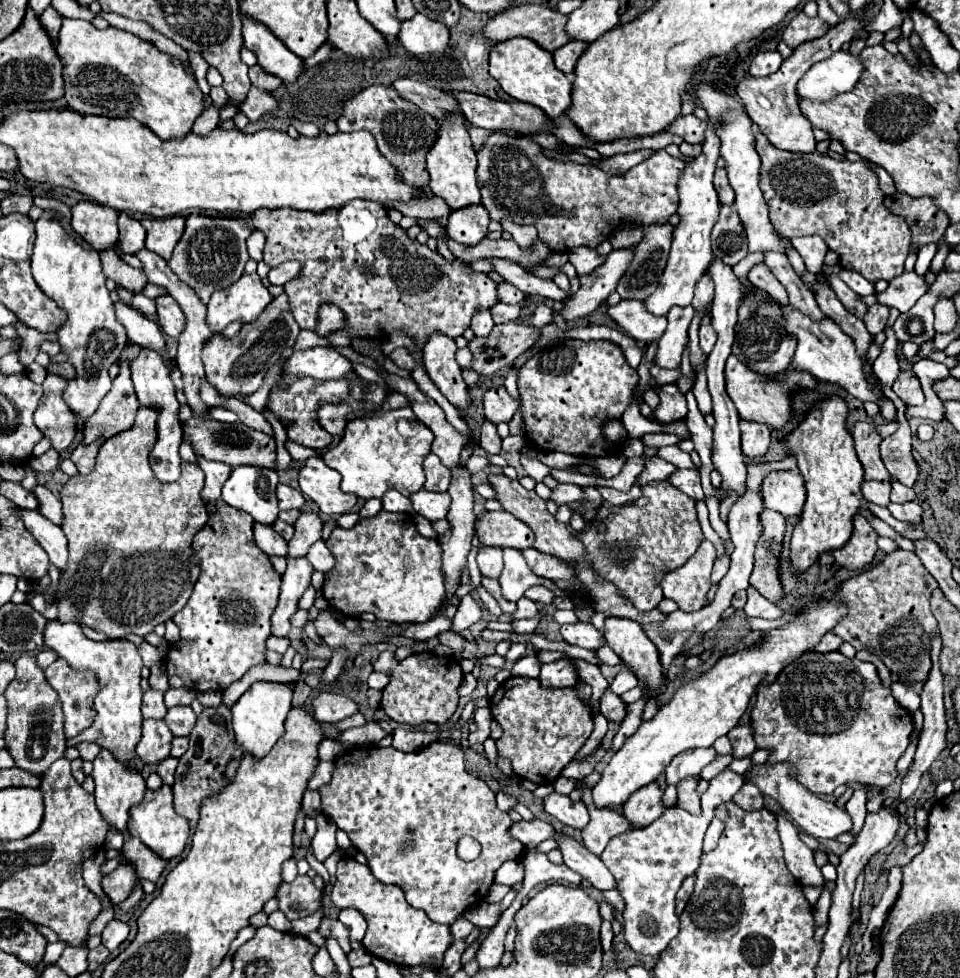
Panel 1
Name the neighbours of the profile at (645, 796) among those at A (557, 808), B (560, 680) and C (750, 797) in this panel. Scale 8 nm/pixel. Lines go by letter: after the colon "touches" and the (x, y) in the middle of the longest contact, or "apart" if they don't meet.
A: apart
B: apart
C: apart

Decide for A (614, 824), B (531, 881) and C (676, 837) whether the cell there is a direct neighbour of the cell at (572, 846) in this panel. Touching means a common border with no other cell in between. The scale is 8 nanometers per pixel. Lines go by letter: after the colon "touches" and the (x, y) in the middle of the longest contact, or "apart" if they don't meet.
A: touches (590, 850)
B: touches (573, 870)
C: touches (608, 870)

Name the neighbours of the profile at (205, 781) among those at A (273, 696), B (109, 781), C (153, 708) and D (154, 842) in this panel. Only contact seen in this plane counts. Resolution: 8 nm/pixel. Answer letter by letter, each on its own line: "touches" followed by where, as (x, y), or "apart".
A: touches (234, 732)
B: apart
C: apart
D: touches (175, 809)

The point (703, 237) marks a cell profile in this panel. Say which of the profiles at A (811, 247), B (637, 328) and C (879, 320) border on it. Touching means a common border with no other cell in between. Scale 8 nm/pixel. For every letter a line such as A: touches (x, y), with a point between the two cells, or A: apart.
A: apart
B: touches (651, 313)
C: apart

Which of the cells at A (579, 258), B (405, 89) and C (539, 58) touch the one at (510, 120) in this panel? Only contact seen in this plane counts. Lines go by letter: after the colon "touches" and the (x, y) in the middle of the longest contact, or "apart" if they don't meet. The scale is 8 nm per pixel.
A: apart
B: touches (456, 101)
C: touches (535, 106)

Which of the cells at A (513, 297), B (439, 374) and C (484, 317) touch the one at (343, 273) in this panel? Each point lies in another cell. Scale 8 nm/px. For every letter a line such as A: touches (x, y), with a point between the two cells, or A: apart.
A: touches (498, 292)
B: touches (439, 332)
C: touches (475, 313)

